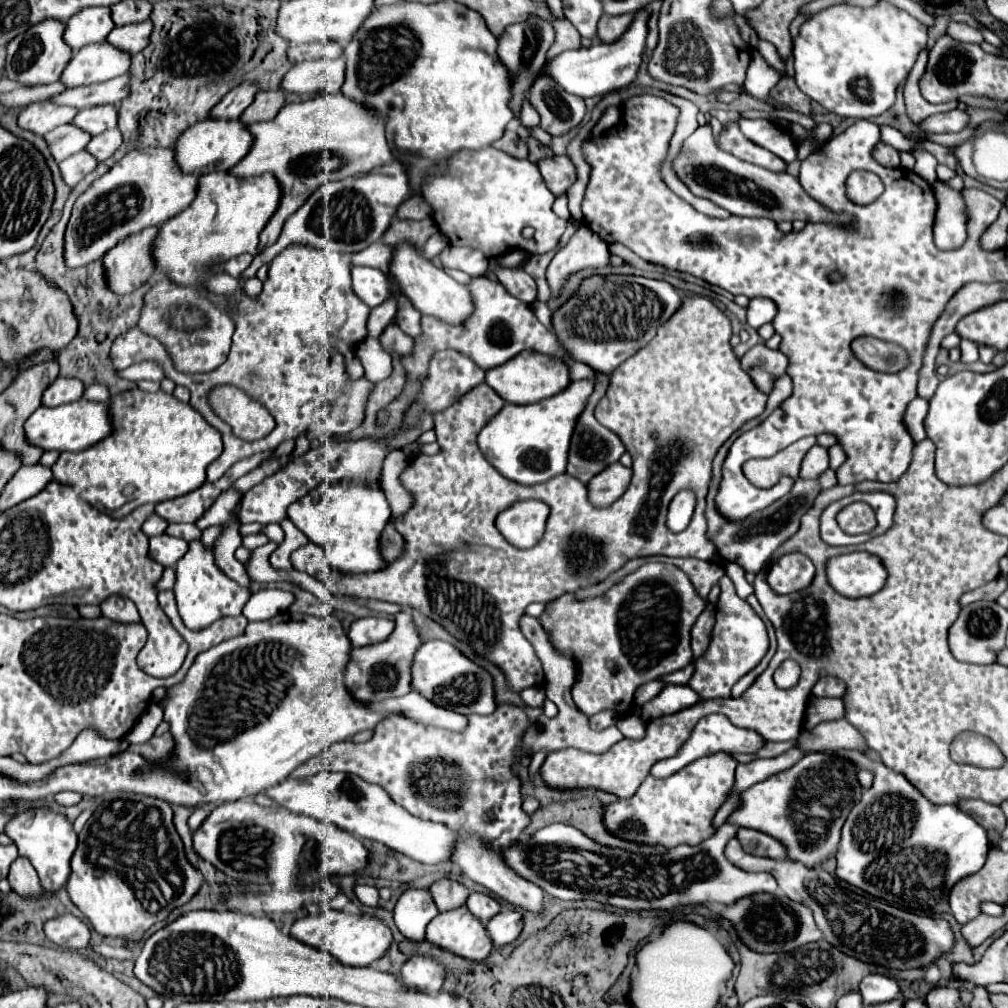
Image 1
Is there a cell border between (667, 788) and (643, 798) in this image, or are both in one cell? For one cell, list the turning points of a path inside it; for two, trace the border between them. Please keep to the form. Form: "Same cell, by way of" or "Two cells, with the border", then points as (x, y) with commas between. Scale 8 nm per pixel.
Same cell, by way of (658, 800)

